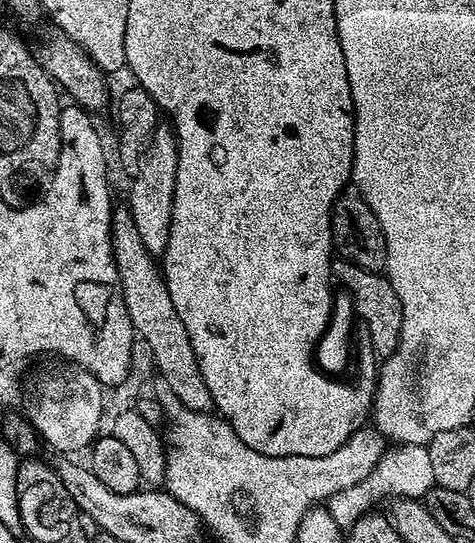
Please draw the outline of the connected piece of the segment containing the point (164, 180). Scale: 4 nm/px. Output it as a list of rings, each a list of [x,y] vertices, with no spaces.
[[[158,125],[148,149],[140,156],[137,171],[132,176],[132,187],[127,192],[127,204],[135,226],[147,250],[154,257],[164,256],[169,240],[169,226],[175,197],[175,173],[179,165],[177,136],[169,125]]]

